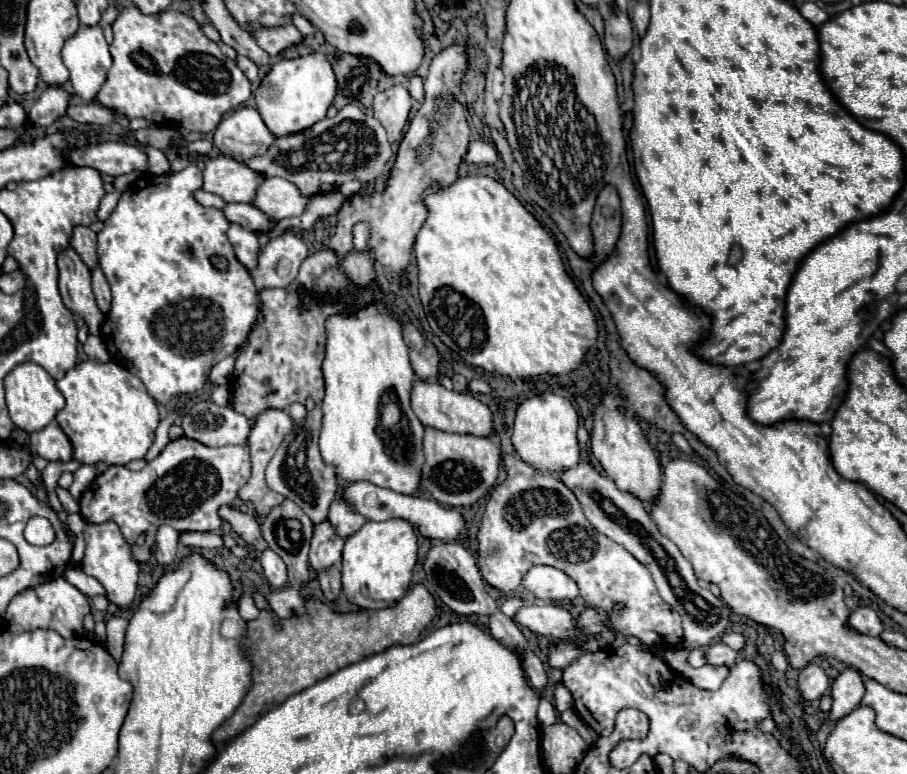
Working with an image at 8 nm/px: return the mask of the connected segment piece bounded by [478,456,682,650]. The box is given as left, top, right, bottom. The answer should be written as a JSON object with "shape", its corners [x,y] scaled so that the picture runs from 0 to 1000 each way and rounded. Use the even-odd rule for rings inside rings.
{"shape":[[[556,589],[556,597],[560,602],[560,615],[542,636],[534,669],[529,674],[529,687],[527,687],[527,700],[529,700],[527,731],[529,731],[534,749],[540,757],[549,760],[551,765],[564,767],[573,757],[576,744],[582,739],[582,734],[591,729],[611,731],[624,739],[637,755],[639,773],[646,780],[659,788],[666,788],[670,793],[670,801],[679,817],[701,822],[712,835],[721,835],[730,840],[748,837],[752,832],[750,793],[743,791],[728,773],[714,734],[710,734],[710,729],[706,729],[690,708],[684,708],[684,703],[679,703],[677,698],[662,693],[662,687],[657,687],[657,682],[648,677],[633,636],[626,633],[626,628],[615,615],[606,610],[593,610],[591,605],[587,605],[584,599],[578,599],[569,589]],[[679,780],[686,780],[686,786],[677,788]]]}

